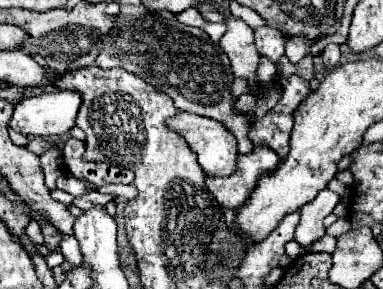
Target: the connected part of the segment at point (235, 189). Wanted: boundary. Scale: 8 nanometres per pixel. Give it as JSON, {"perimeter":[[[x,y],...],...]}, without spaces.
{"perimeter":[[[254,147],[250,155],[238,155],[238,171],[232,179],[206,179],[206,187],[224,209],[240,209],[262,175],[280,165],[278,155],[268,147]]]}

